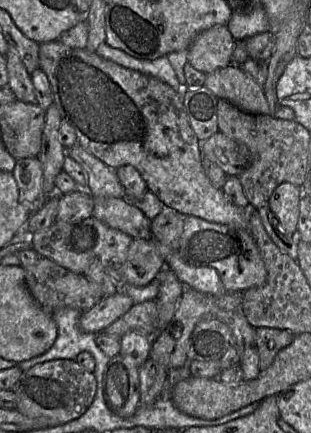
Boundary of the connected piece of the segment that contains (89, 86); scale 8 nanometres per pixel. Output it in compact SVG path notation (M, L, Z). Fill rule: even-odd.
M58 40L42 43L39 46L39 68L46 74L52 95L53 103L58 108L63 120L66 120L75 130L77 136L77 145L97 159L101 160L109 168L116 170L122 166L131 165L137 169L145 180L148 190L158 197L165 207L176 210L185 216L194 216L202 218L208 222L225 224L237 228L249 229L249 209L243 209L235 206L225 196L222 189L216 188L207 177L203 167L202 142L194 133L187 113L184 108L184 97L182 93L174 90L167 83L138 71L131 70L116 64L110 60L104 59L95 52L90 52L85 48L72 48L59 42Z

